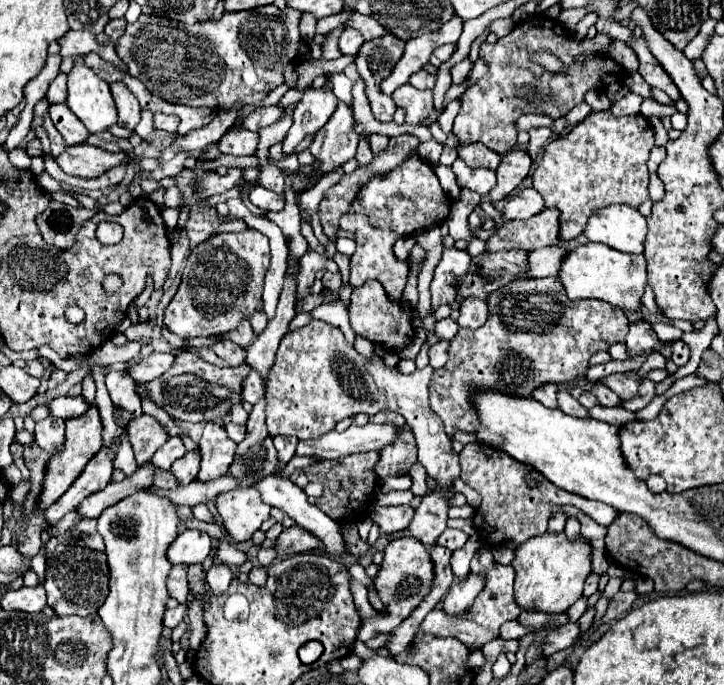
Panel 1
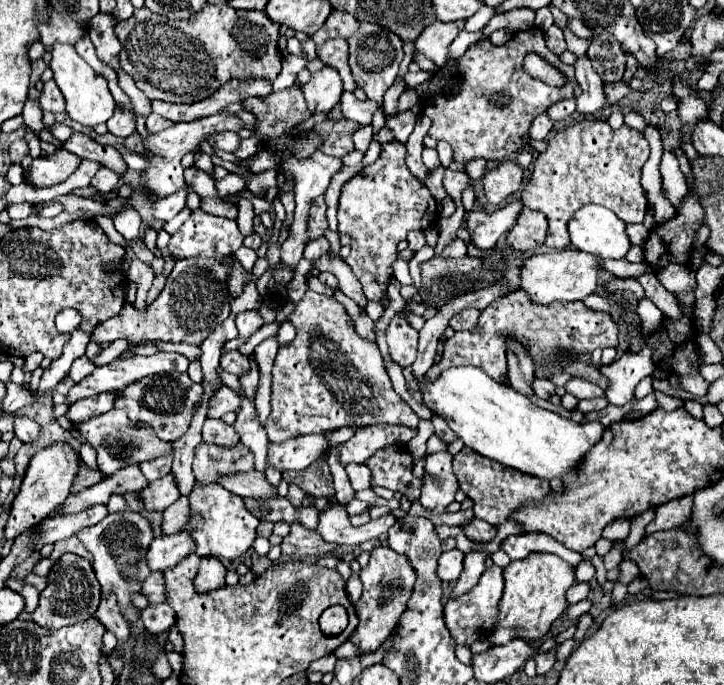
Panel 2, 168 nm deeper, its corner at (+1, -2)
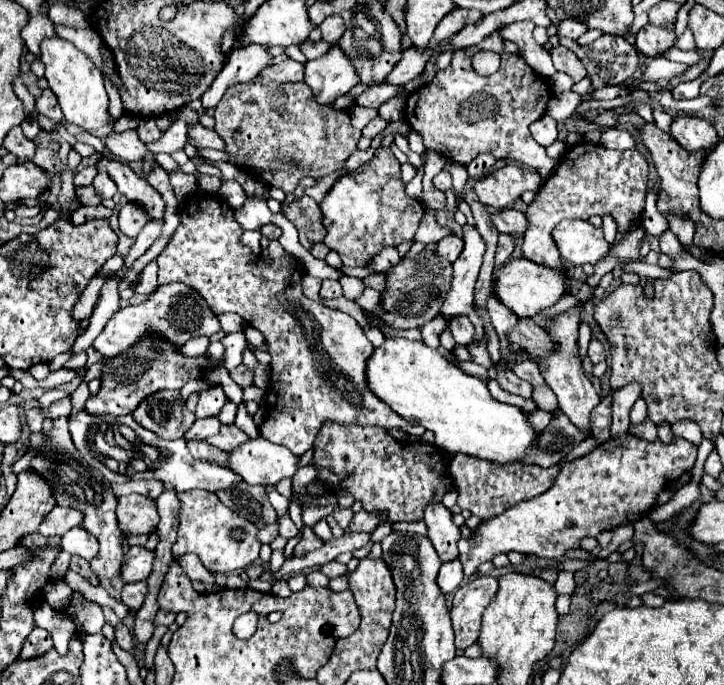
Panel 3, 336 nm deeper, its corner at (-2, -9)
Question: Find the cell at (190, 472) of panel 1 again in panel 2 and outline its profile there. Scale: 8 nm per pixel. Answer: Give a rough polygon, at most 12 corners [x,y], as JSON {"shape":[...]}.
{"shape":[[169,472],[139,492],[147,510],[177,502],[177,478]]}

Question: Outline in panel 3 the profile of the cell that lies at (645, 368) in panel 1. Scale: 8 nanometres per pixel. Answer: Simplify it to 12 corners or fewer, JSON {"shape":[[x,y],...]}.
{"shape":[[638,399],[630,411],[632,425],[646,421],[646,403]]}

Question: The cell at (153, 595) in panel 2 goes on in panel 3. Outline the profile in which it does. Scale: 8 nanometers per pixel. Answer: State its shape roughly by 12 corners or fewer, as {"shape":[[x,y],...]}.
{"shape":[[146,583],[122,587],[120,601],[138,611],[146,595]]}

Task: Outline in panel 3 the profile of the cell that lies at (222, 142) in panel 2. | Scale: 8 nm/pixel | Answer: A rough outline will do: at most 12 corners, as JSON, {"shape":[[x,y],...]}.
{"shape":[[200,123],[188,127],[188,141],[194,147],[224,149],[214,129]]}

